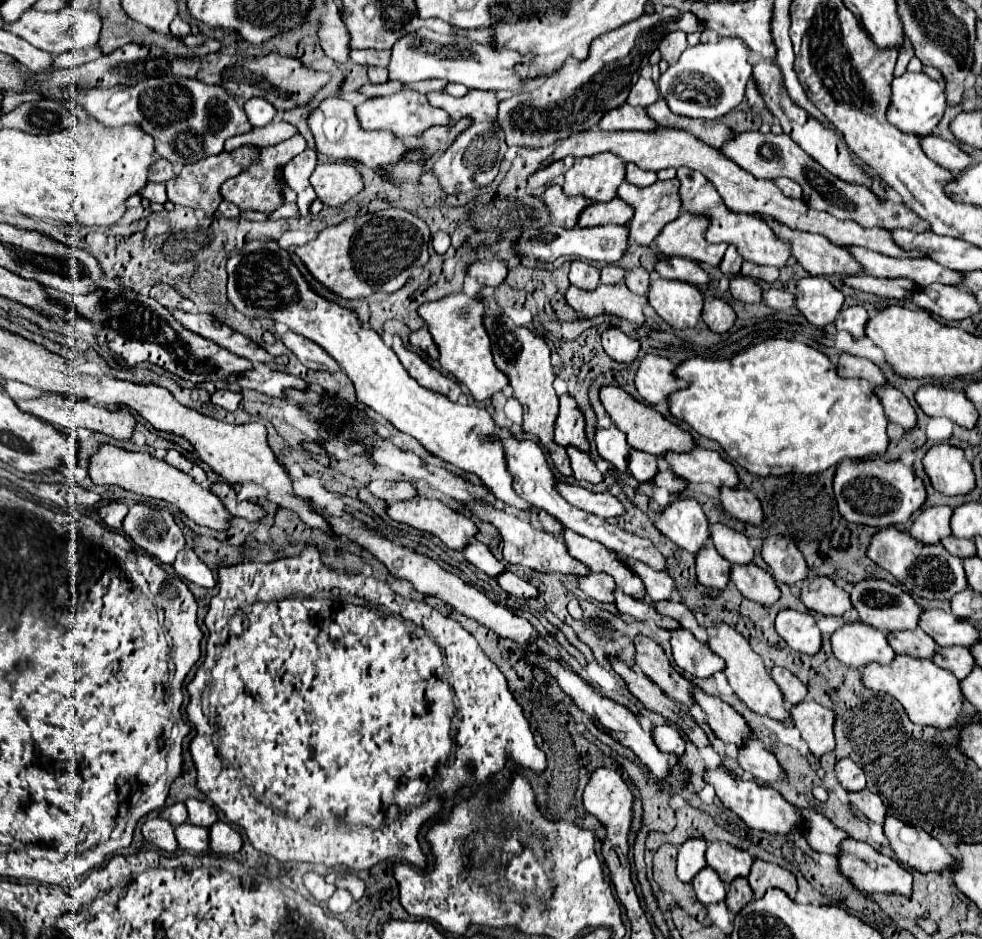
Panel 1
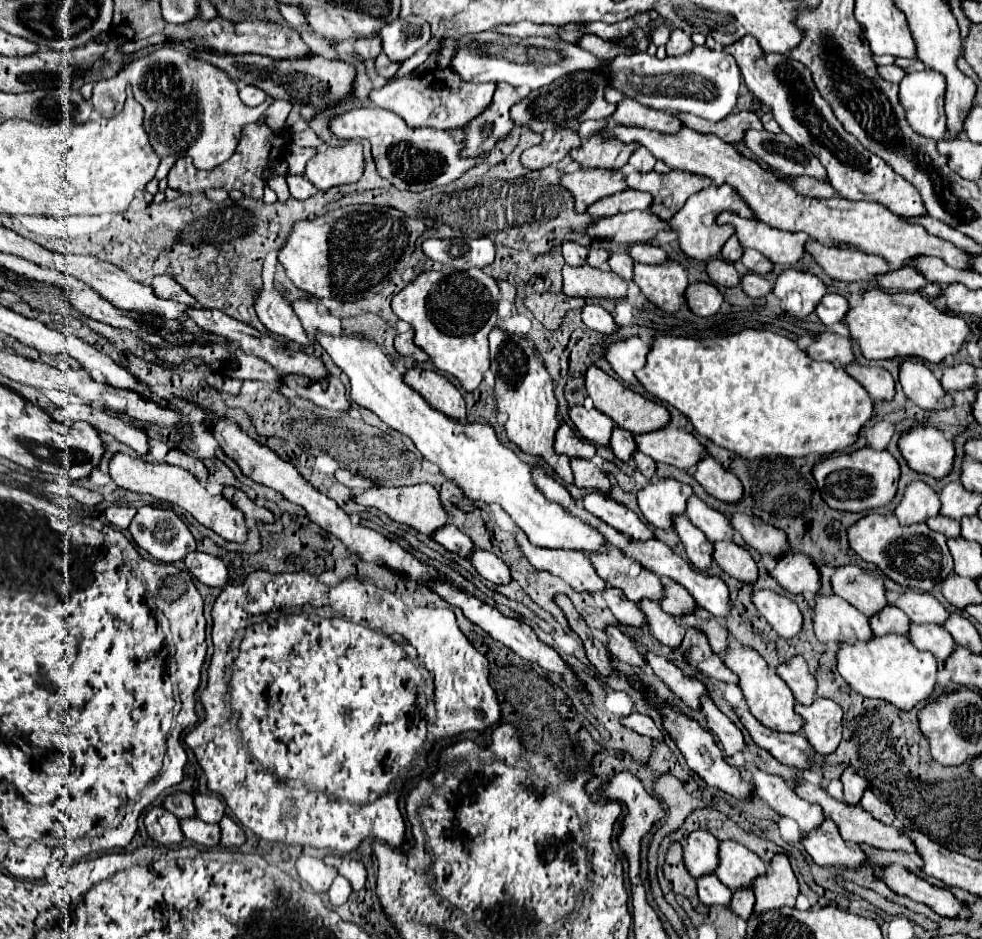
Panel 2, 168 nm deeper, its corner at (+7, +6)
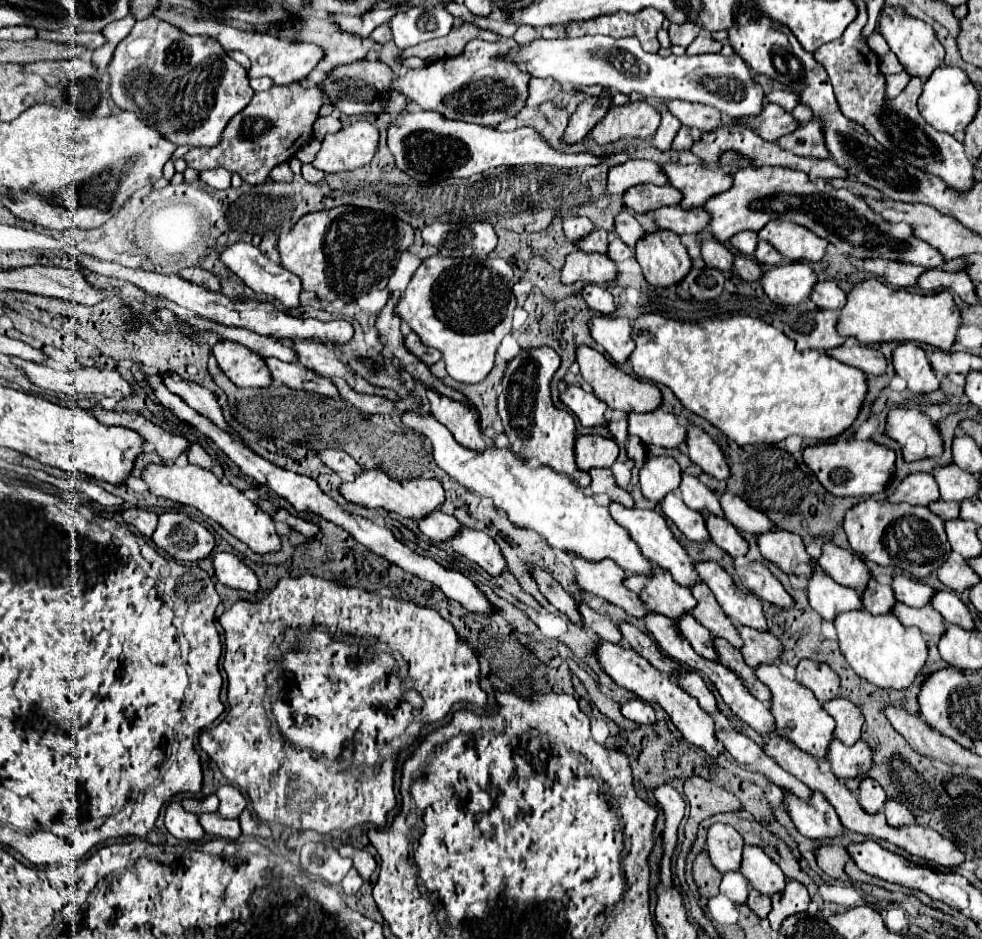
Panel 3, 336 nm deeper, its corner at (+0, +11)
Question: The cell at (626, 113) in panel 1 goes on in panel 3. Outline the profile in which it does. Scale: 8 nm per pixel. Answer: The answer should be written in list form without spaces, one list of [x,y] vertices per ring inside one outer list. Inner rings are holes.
[[[663,100],[663,104],[683,126],[693,128],[693,132],[709,132],[723,124],[721,112],[705,104],[689,104],[683,100]]]

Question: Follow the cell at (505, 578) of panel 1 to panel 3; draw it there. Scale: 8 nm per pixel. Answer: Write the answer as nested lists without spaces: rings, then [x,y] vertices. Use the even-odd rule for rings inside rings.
[[[461,528],[461,534],[451,540],[457,554],[479,564],[489,576],[499,576],[507,568],[507,560],[497,542],[485,532]]]

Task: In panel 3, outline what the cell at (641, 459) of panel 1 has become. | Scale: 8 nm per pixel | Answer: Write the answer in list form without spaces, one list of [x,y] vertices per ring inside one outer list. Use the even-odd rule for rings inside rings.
[[[611,420],[609,422],[609,432],[617,442],[627,442],[629,432],[627,432],[627,420]]]

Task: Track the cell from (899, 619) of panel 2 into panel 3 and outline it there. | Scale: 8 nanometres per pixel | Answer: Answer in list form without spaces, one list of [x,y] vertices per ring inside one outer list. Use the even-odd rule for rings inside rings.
[[[871,580],[867,590],[861,596],[865,610],[869,610],[873,616],[883,616],[883,614],[891,614],[893,606],[897,604],[897,598],[891,590],[891,586],[883,586],[877,580]]]

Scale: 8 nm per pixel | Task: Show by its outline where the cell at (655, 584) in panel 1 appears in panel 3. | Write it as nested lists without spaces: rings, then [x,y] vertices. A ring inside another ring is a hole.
[[[699,582],[689,586],[693,598],[697,600],[697,606],[691,610],[693,618],[703,624],[713,636],[725,638],[735,648],[741,648],[741,638],[737,638],[737,628],[731,624],[731,620],[721,612],[721,606],[717,604],[713,592],[709,592],[707,584]]]

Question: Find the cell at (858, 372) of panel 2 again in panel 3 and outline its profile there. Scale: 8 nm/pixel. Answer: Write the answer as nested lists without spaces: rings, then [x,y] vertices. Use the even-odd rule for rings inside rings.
[[[843,346],[843,348],[833,348],[827,352],[829,356],[837,358],[839,362],[847,364],[847,366],[855,366],[859,370],[863,370],[867,376],[883,376],[887,370],[887,360],[885,356],[875,348],[875,346]]]

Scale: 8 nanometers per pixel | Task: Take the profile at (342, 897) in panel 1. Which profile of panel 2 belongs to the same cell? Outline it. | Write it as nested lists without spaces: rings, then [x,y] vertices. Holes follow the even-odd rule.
[[[338,875],[332,883],[332,887],[328,889],[328,899],[332,905],[342,905],[350,897],[350,893],[352,893],[352,885],[342,875]]]

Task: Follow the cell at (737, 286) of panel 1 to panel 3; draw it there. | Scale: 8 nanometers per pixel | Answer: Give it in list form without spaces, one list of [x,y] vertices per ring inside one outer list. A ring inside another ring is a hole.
[[[715,240],[703,242],[701,254],[703,254],[703,260],[705,260],[707,266],[717,268],[717,270],[721,270],[721,272],[733,270],[735,256],[733,256],[733,252],[729,252],[729,248],[725,248],[721,242],[715,242]]]

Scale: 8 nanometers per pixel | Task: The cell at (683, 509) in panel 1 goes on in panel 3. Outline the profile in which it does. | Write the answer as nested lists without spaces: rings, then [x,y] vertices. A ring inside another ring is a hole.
[[[659,456],[659,458],[649,458],[647,462],[645,462],[645,466],[641,468],[641,492],[643,492],[643,496],[647,498],[647,500],[651,500],[651,502],[657,502],[657,504],[661,504],[661,500],[669,494],[669,492],[675,492],[677,488],[679,488],[679,484],[681,484],[681,468],[679,468],[679,464],[673,460],[673,458],[669,458],[669,456]]]

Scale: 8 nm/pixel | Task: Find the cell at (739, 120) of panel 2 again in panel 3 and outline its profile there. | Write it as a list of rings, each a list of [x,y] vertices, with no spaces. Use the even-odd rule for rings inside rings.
[[[763,104],[763,110],[757,116],[733,120],[733,124],[743,124],[763,140],[771,140],[771,142],[775,142],[779,136],[793,132],[799,126],[789,112],[785,112],[781,106],[775,104]]]

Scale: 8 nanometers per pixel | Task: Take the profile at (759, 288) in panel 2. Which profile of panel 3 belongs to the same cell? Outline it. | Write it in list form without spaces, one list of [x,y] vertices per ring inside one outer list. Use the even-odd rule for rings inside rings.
[[[737,256],[737,258],[735,258],[735,264],[733,264],[733,270],[735,270],[745,282],[759,282],[761,276],[763,276],[763,270],[759,268],[759,264],[753,262],[753,260],[747,258],[747,256]]]

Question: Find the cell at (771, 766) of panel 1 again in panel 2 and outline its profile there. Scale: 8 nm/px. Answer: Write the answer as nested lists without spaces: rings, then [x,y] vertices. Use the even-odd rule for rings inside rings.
[[[708,695],[702,697],[700,707],[702,707],[702,713],[706,715],[708,729],[720,739],[720,743],[728,755],[734,755],[746,747],[740,729],[712,703],[712,699]]]

